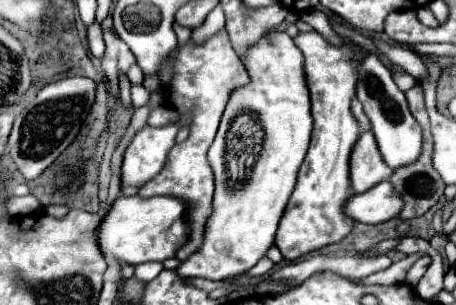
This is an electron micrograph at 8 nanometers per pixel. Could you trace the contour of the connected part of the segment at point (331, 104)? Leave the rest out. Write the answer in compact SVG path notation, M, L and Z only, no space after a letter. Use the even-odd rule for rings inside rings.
M306 32L294 38L296 46L302 50L306 58L306 80L312 96L312 118L314 130L308 154L300 166L296 188L288 200L286 212L282 214L278 232L276 232L276 246L280 248L286 260L296 260L302 254L318 250L322 246L334 244L344 240L354 220L350 220L342 212L342 204L352 196L350 188L350 154L360 136L358 122L350 110L350 104L356 96L356 82L358 82L358 64L366 50L354 44L350 38L342 38L342 46L332 46L322 34Z

